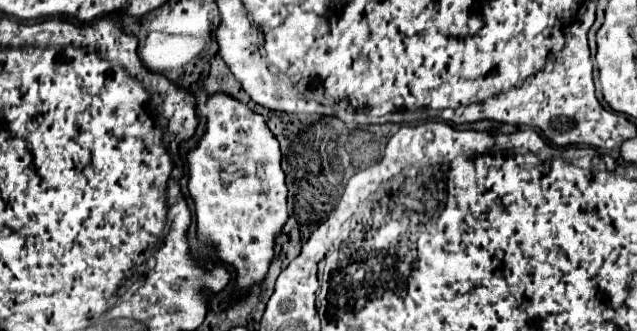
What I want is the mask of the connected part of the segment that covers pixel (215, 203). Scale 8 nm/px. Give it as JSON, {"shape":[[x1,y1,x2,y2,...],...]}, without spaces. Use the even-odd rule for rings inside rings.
{"shape":[[213,94,205,104,205,116,207,132,199,140,199,146,190,150,186,157,189,192,197,212,197,236,201,240,211,240,217,246,217,258,237,268,237,290,251,290,267,276,273,260,273,242,287,220,287,186,281,170,279,142,267,130,259,114,227,94]]}

